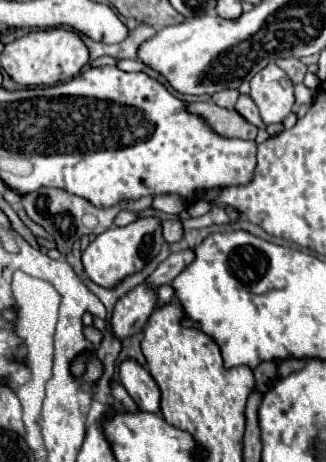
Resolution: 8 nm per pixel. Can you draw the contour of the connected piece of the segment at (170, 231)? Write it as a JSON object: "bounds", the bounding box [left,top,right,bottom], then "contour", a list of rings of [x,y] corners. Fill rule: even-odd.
{"bounds":[162,221,182,243],"contour":[[[162,221],[162,237],[166,243],[176,243],[182,239],[182,223],[176,221]]]}

